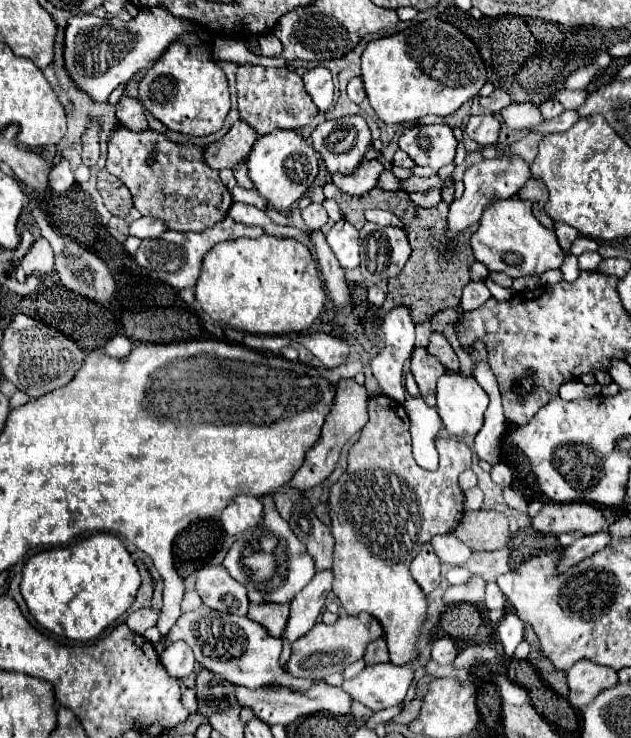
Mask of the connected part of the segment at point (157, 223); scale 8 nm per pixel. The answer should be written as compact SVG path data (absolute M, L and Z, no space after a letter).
M139 218L129 224L129 236L135 238L157 238L161 236L163 230L167 230L165 224L161 220L151 220L151 218Z

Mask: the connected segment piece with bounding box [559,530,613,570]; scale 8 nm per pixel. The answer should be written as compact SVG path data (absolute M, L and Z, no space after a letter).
M601 530L597 534L591 534L591 536L581 536L571 546L563 548L563 560L559 564L559 570L567 570L571 564L577 564L579 560L603 550L611 540L613 540L613 536L605 530Z

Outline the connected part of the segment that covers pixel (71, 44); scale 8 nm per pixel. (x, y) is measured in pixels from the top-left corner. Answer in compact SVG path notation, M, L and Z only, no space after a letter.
M165 6L139 10L139 14L129 22L123 22L117 16L73 16L65 28L65 68L79 92L89 96L93 102L103 104L109 94L119 88L119 84L127 84L139 70L149 68L149 64L155 62L171 42L175 42L181 34L195 30L199 30L197 22L177 18Z

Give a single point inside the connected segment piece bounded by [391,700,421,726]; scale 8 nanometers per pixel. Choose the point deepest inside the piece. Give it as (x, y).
(411, 710)

